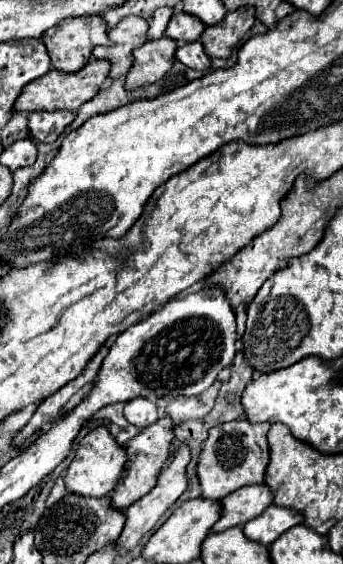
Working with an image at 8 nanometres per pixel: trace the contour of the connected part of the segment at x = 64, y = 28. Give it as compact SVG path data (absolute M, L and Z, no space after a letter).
M74 17L72 21L60 21L60 25L54 25L52 29L48 29L42 35L42 43L46 45L56 71L76 73L88 63L92 49L96 45L108 45L106 33L108 33L108 29L106 29L102 17Z

